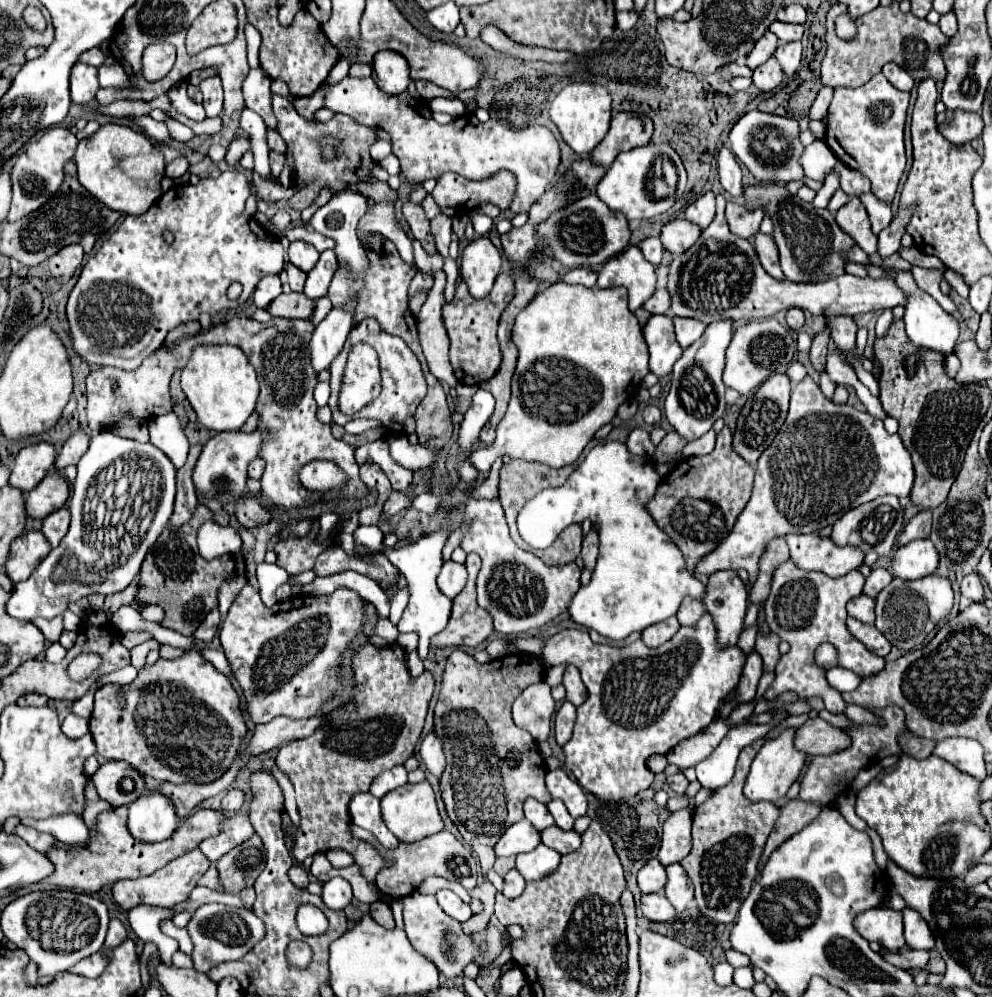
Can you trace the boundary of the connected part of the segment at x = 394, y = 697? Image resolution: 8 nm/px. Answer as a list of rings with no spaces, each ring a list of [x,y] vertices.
[[[364,644],[356,652],[352,668],[356,676],[358,710],[332,712],[326,724],[312,736],[292,740],[282,746],[276,756],[276,766],[294,784],[298,810],[302,816],[300,828],[294,830],[294,858],[302,862],[306,856],[326,852],[330,848],[342,848],[354,856],[362,876],[370,882],[378,898],[390,902],[390,898],[384,898],[374,882],[384,862],[370,844],[364,844],[350,834],[348,804],[354,794],[368,792],[376,776],[404,764],[414,754],[414,746],[424,726],[428,702],[434,692],[434,678],[430,672],[424,672],[410,686],[406,652],[400,646],[378,650],[372,644]]]

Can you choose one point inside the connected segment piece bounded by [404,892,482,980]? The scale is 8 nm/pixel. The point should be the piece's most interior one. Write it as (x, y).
(439, 938)

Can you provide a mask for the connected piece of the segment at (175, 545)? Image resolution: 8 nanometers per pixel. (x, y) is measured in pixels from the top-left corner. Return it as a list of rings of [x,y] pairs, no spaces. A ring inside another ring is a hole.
[[[200,504],[194,512],[194,518],[188,522],[188,526],[182,526],[178,530],[166,528],[160,534],[154,550],[146,554],[146,562],[142,564],[142,572],[140,572],[140,592],[136,594],[136,598],[146,598],[146,602],[150,604],[162,606],[166,612],[162,624],[184,636],[192,636],[194,630],[206,618],[206,614],[218,608],[218,590],[222,582],[234,574],[234,560],[232,560],[232,568],[228,568],[228,564],[222,558],[208,562],[198,554],[196,534],[198,528],[208,520],[228,526],[230,514],[226,510],[212,512],[210,508]]]

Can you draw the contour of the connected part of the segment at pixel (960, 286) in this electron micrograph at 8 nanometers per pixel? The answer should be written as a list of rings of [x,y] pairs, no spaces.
[[[946,270],[946,272],[944,272],[944,278],[948,280],[948,284],[950,284],[962,298],[968,298],[970,288],[968,288],[968,284],[964,282],[964,278],[962,278],[958,272],[954,272],[954,270]]]

